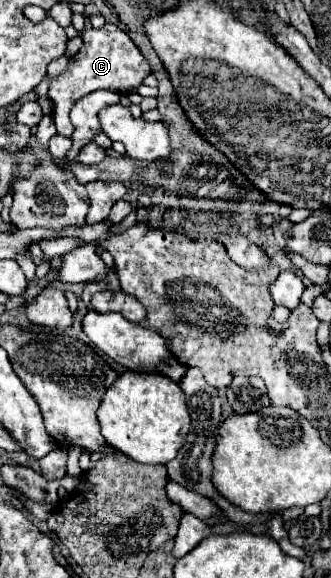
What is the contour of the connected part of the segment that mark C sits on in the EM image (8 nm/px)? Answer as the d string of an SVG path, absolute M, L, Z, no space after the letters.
M107 23L101 29L91 27L91 29L85 29L81 37L83 37L81 51L69 61L67 69L57 79L49 81L49 97L53 101L53 119L55 119L59 135L67 135L67 137L71 137L75 131L69 117L75 101L99 89L107 89L115 93L135 91L139 85L143 85L143 79L153 73L149 61L143 57L139 47L117 25Z

